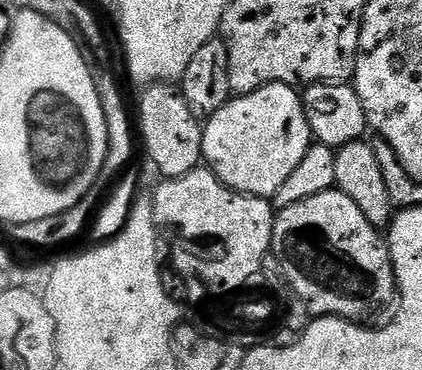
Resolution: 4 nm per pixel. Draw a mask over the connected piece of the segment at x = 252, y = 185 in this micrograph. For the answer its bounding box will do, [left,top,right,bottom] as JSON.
[202,83,314,200]

